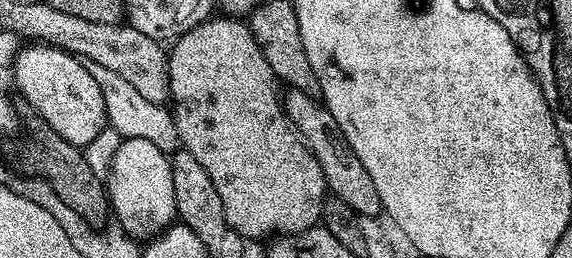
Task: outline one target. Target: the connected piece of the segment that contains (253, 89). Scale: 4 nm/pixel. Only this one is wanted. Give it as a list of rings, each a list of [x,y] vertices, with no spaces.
[[[219,16],[220,18],[213,17],[207,22],[202,22],[200,25],[194,27],[190,32],[186,32],[180,38],[175,39],[174,45],[171,47],[168,54],[168,79],[170,80],[170,103],[172,102],[171,109],[174,111],[174,117],[176,119],[176,127],[178,128],[178,136],[180,137],[180,145],[183,149],[190,152],[190,156],[194,156],[194,160],[198,160],[198,164],[202,164],[202,168],[206,168],[206,172],[210,172],[210,180],[214,180],[214,188],[218,188],[218,196],[222,196],[222,204],[224,205],[224,211],[226,212],[226,220],[230,224],[230,228],[234,228],[239,234],[245,238],[245,240],[252,240],[252,238],[268,238],[271,239],[273,236],[287,236],[290,234],[301,234],[303,230],[311,230],[313,226],[317,225],[321,221],[324,213],[324,204],[326,201],[326,183],[324,180],[324,173],[322,168],[318,164],[316,157],[310,152],[310,148],[305,144],[304,139],[296,133],[295,126],[288,121],[284,107],[282,105],[282,90],[278,85],[278,81],[272,68],[270,68],[269,61],[263,56],[263,50],[259,47],[255,40],[255,36],[252,35],[251,28],[248,24],[245,24],[240,20],[233,20],[228,16]]]

